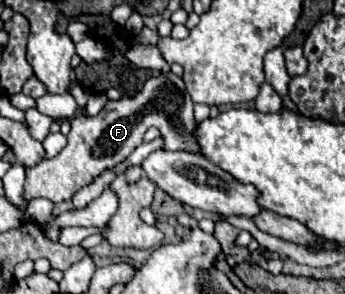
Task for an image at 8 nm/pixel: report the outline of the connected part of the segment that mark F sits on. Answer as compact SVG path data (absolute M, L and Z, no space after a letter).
M174 72L170 74L162 74L156 78L150 78L146 82L146 86L140 90L140 94L136 94L134 98L120 98L118 102L108 102L106 108L96 116L90 118L84 112L78 112L76 118L72 120L72 130L68 134L68 144L66 148L56 154L54 158L42 160L38 166L34 166L34 170L26 168L26 190L24 190L24 198L48 198L52 202L64 202L64 200L72 200L72 196L94 182L94 178L98 178L100 174L104 174L106 170L116 168L120 162L126 162L126 158L134 152L136 146L142 144L144 132L148 126L156 126L164 138L162 148L164 150L186 150L186 152L194 152L200 154L200 146L196 142L196 120L192 114L194 102L190 98L190 94L186 94L186 86L184 80L180 76L176 76Z

